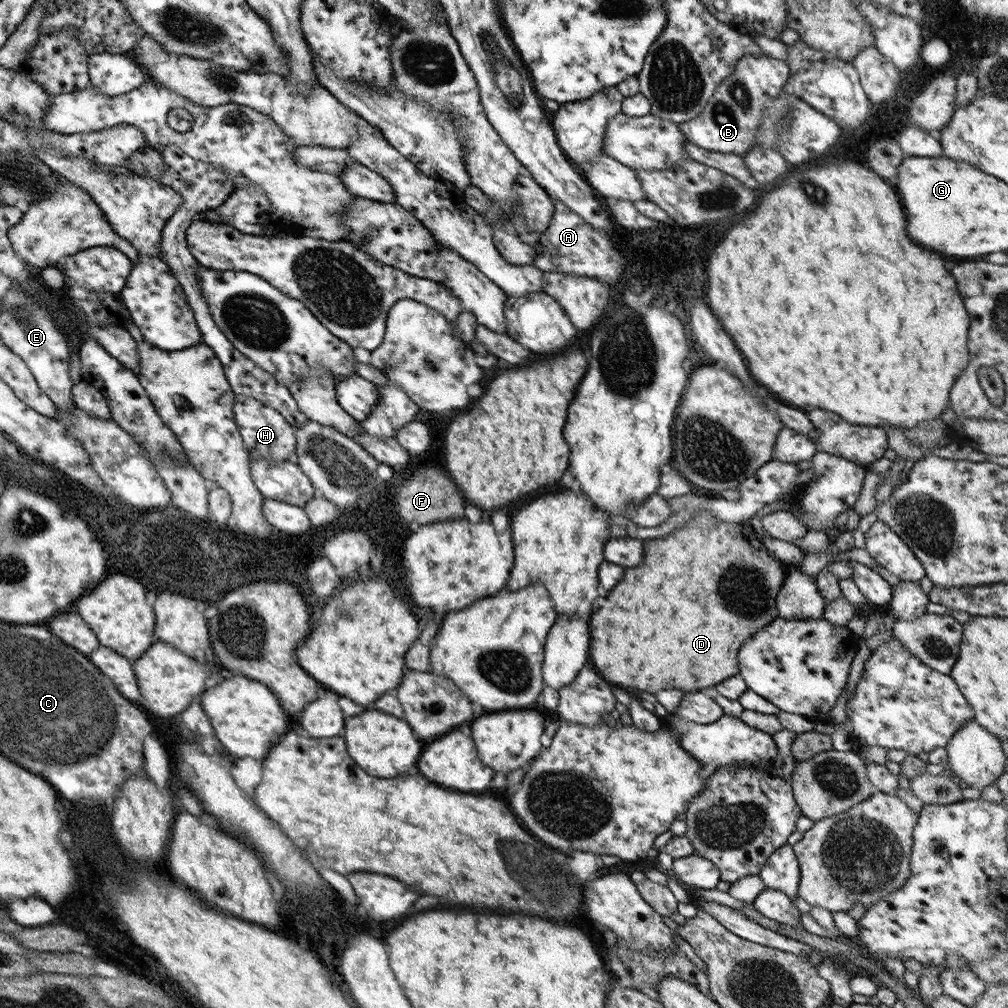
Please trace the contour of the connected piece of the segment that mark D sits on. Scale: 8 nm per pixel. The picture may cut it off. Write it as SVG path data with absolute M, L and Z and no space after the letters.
M701 511L696 517L689 519L682 527L679 527L677 530L673 529L668 535L662 536L661 538L652 538L645 539L642 541L642 549L645 550L645 554L643 554L643 562L639 562L635 568L625 568L625 572L623 572L623 576L621 576L621 580L613 586L613 590L609 590L609 598L603 598L605 602L591 614L591 618L589 618L589 644L591 644L591 650L589 650L589 660L591 660L591 664L593 664L593 668L607 680L607 682L611 682L611 684L617 684L617 686L623 686L623 688L637 688L637 690L643 690L643 692L649 692L649 694L655 694L657 690L669 690L669 688L677 688L677 690L683 690L683 692L693 692L693 690L701 690L701 688L707 688L707 686L713 686L713 684L719 684L719 682L724 681L725 678L729 678L730 676L737 675L739 671L737 671L737 648L741 648L740 646L743 642L747 641L749 638L753 638L753 634L757 634L757 630L763 630L765 626L769 626L775 618L778 617L778 613L775 609L775 598L778 594L779 588L781 588L781 583L783 582L784 576L786 575L786 566L783 565L781 561L776 559L770 552L763 547L763 544L760 543L757 539L755 539L751 528L743 523L730 523L719 520L715 515L711 514L709 511Z

